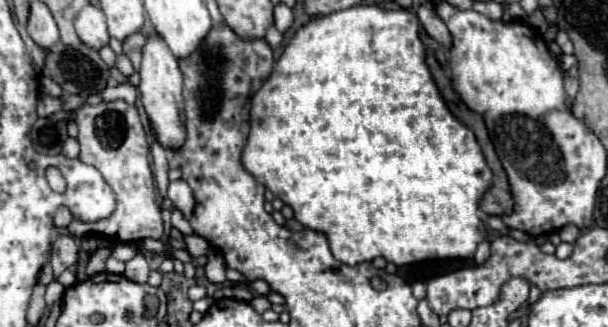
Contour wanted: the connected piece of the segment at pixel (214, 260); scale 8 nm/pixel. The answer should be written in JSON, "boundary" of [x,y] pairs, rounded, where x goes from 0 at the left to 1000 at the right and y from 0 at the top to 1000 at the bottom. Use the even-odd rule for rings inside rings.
{"boundary":[[[347,761],[340,774],[340,807],[337,810],[337,841],[350,869],[368,865],[372,853],[370,795],[367,783]]]}

